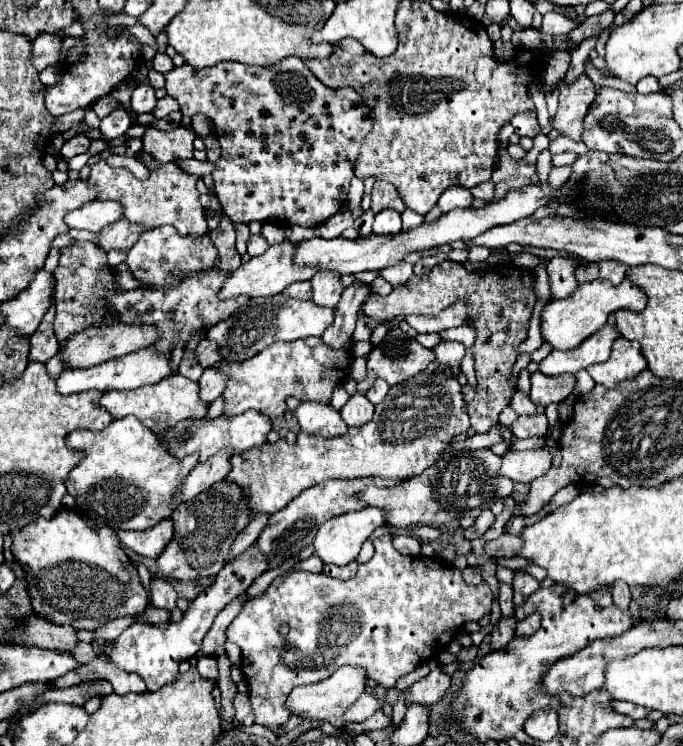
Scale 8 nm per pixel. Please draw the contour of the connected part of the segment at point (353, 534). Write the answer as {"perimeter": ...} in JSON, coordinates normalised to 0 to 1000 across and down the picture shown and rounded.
{"perimeter":[[[543,678],[490,692],[464,710],[458,724],[461,743],[473,756],[505,759],[523,748],[526,735],[540,716],[561,702],[561,684]]]}

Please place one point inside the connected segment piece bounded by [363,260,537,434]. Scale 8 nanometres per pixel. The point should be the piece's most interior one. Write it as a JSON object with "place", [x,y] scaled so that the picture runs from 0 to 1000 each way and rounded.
{"place":[731,403]}

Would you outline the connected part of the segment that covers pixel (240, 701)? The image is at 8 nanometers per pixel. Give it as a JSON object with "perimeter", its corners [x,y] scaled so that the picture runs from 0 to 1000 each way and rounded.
{"perimeter":[[[347,928],[343,937],[344,962],[354,968],[356,964],[369,954],[365,933]]]}

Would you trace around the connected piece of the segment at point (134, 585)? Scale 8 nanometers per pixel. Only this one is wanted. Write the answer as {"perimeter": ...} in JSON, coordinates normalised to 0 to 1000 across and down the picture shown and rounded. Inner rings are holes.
{"perimeter":[[[89,681],[72,697],[57,694],[40,702],[22,716],[16,740],[37,767],[51,823],[83,839],[139,845],[160,831],[204,823],[218,810],[201,761],[174,732],[168,710],[136,708],[108,682]]]}

